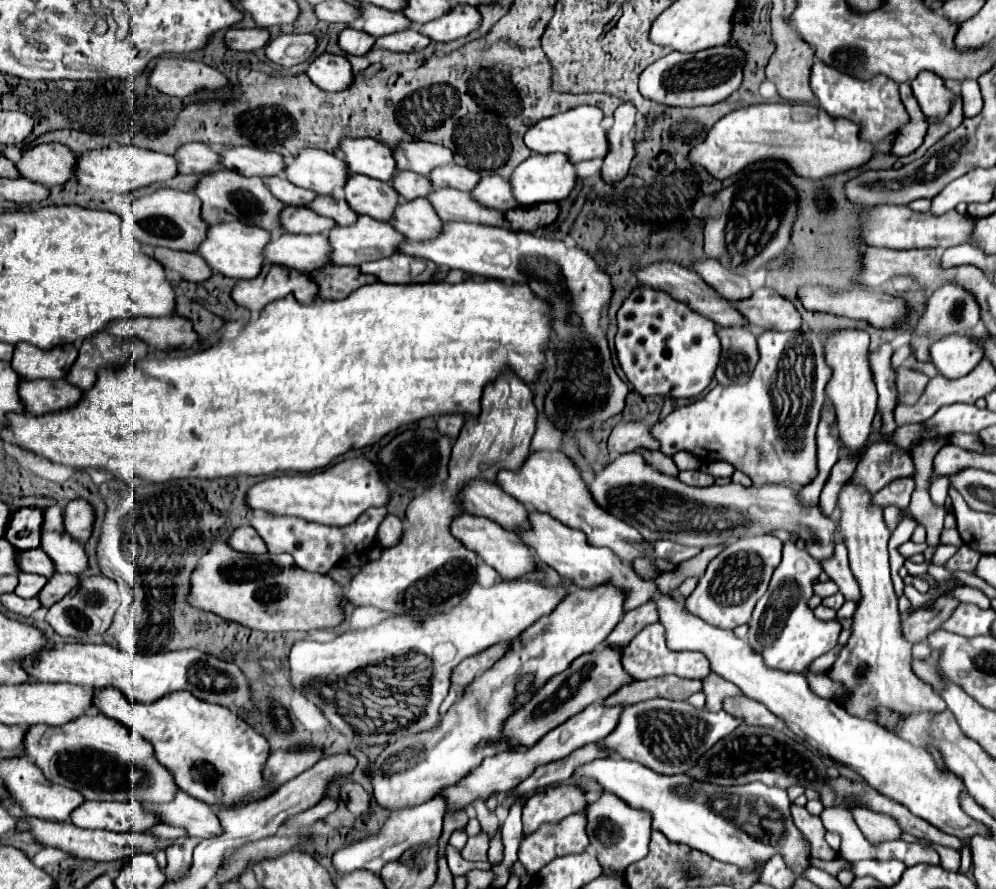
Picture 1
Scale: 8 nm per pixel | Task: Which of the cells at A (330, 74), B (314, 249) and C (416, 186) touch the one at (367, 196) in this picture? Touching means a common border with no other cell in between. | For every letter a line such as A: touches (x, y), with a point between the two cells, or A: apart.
A: apart
B: apart
C: touches (396, 192)

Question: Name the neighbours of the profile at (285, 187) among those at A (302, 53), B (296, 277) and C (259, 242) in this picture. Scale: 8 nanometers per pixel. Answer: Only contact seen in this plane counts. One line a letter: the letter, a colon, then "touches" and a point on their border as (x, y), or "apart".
A: apart
B: apart
C: apart

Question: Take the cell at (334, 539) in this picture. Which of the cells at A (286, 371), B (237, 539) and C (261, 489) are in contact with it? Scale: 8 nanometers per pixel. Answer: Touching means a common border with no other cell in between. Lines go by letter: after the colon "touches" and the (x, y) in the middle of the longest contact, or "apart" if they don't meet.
A: apart
B: touches (259, 535)
C: touches (324, 523)

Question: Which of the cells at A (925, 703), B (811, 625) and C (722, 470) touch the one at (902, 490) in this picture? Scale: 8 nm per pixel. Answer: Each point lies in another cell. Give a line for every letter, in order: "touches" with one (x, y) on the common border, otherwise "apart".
A: touches (876, 503)
B: apart
C: apart

